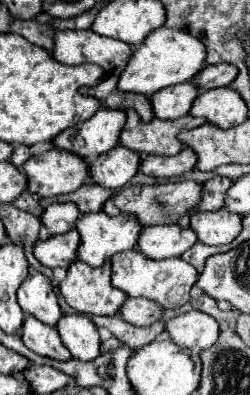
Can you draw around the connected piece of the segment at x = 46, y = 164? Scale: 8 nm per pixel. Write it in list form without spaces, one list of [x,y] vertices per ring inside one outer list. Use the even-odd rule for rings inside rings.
[[[58,148],[30,156],[22,168],[28,176],[28,190],[50,198],[58,194],[70,194],[84,186],[90,178],[86,160]]]

